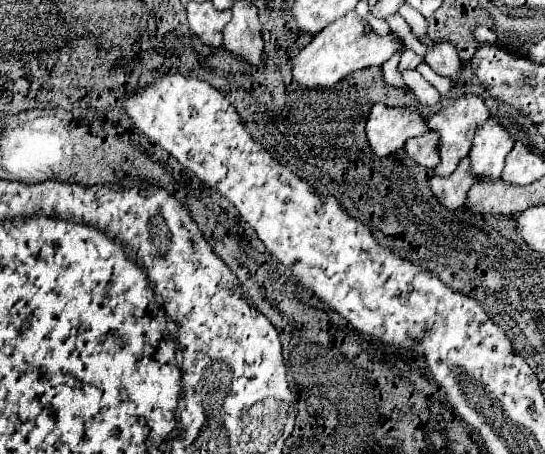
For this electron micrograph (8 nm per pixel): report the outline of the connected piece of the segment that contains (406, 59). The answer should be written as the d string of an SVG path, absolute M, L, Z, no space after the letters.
M405 50L401 53L400 67L398 67L398 71L402 73L404 69L414 69L414 67L417 67L422 61L423 58L415 54L413 51Z

